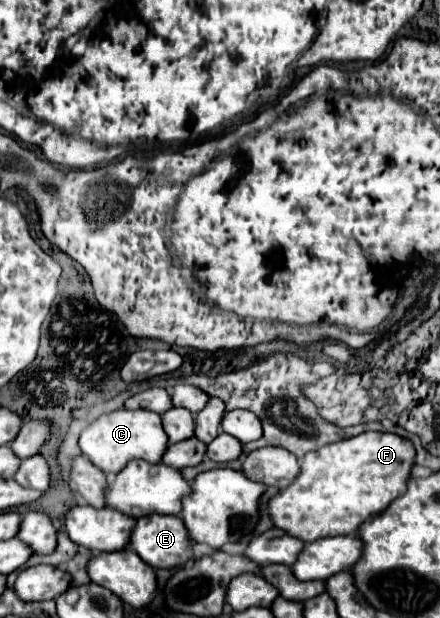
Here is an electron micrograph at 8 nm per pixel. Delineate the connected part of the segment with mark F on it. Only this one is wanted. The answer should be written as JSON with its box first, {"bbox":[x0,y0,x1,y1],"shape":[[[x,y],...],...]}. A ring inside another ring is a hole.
{"bbox":[270,432,416,542],"shape":[[[364,432],[354,438],[346,438],[334,444],[328,444],[316,452],[308,452],[302,462],[300,476],[278,496],[270,500],[270,514],[276,528],[286,530],[288,534],[300,538],[302,542],[314,542],[324,536],[338,534],[356,534],[358,526],[374,514],[380,514],[394,498],[406,492],[410,472],[414,466],[416,450],[408,438],[388,432]]]}

